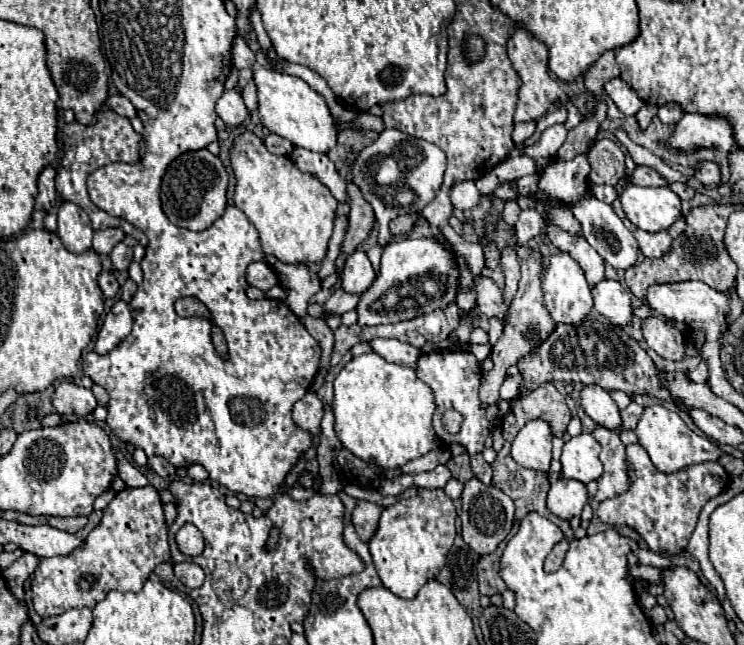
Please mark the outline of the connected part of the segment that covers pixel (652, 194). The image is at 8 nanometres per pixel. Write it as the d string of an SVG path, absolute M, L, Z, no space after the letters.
M629 183L621 203L627 219L649 233L665 231L681 217L681 199L669 187L639 187Z

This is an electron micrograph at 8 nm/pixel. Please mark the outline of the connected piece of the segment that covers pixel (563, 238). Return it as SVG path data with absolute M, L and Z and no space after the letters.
M549 223L547 231L549 231L551 243L559 251L569 253L579 263L579 267L585 273L585 279L587 279L589 287L595 287L597 283L601 283L601 279L605 279L605 261L583 237L573 237L567 231L563 231L561 227L551 225L551 223Z

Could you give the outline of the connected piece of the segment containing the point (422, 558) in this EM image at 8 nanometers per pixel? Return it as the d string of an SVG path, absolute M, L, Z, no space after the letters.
M419 489L415 499L387 507L379 519L377 533L369 541L373 563L383 587L401 599L415 599L417 591L429 579L435 579L441 567L445 567L447 553L455 539L455 517L455 505L441 489Z

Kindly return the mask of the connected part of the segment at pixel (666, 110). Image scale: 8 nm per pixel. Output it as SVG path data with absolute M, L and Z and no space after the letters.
M667 103L663 107L659 107L657 117L661 119L661 123L677 123L683 115L683 109L677 103Z

